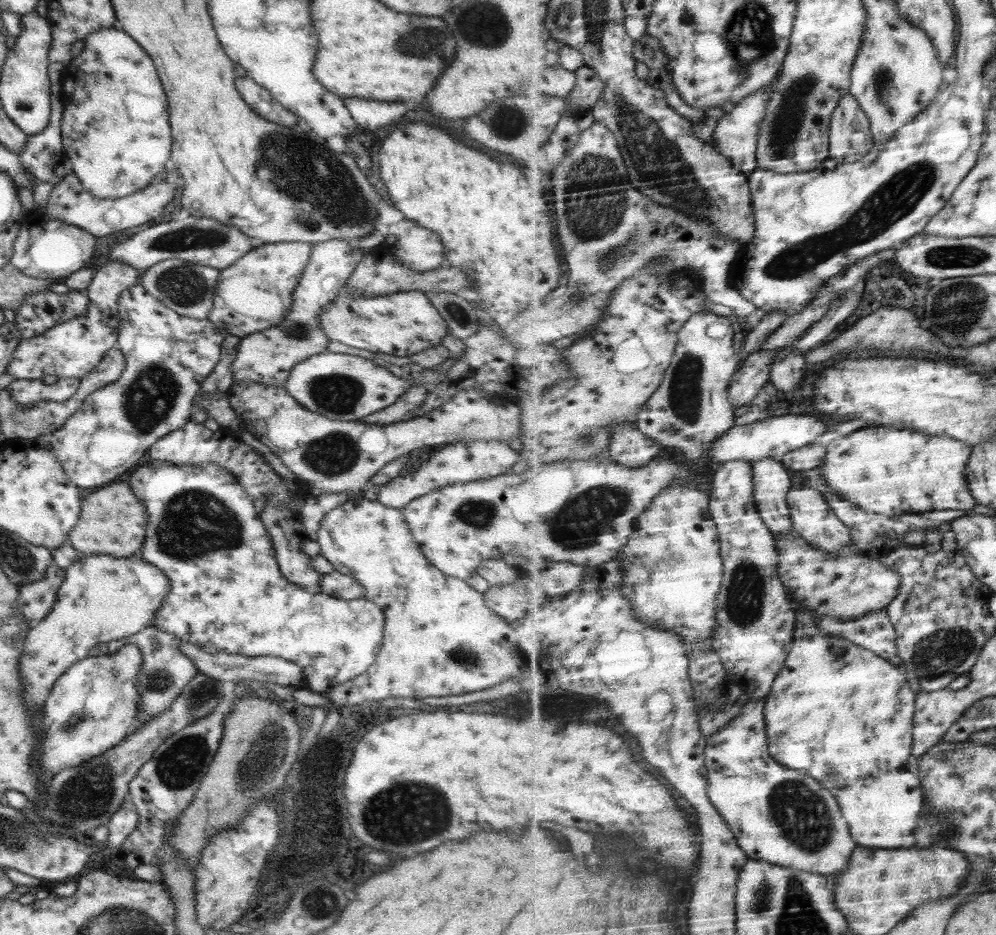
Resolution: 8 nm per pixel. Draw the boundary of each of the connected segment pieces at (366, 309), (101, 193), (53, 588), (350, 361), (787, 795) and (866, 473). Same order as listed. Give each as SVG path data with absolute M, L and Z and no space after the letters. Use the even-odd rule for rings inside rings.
M342 286L338 290L336 302L332 302L318 317L320 327L330 340L338 340L354 348L364 348L370 354L412 356L432 346L442 345L442 340L449 334L449 326L444 317L420 291L392 292L364 298L354 294L348 286Z
M115 28L96 29L83 38L84 50L76 57L71 57L63 70L62 87L64 112L61 124L62 142L66 162L80 182L96 198L122 198L133 192L148 187L162 177L170 166L172 148L171 126L169 122L136 122L130 118L124 101L131 90L154 96L162 100L162 106L168 108L168 97L158 78L154 61L124 31Z
M52 563L46 569L44 578L20 586L18 606L20 613L26 617L28 624L33 625L40 622L54 606L55 596L62 580L64 580L65 569Z
M326 350L294 365L283 387L305 410L331 420L351 422L395 404L414 386L410 377L392 374L372 357L366 359Z
M766 699L750 702L742 714L707 738L707 766L710 786L708 794L718 810L727 818L736 833L740 845L748 851L750 859L764 859L767 862L790 866L797 870L808 870L826 875L830 880L839 877L838 872L851 865L852 854L859 848L854 840L848 818L832 789L812 777L808 771L793 769L774 758L771 753L771 738L768 737Z
M868 428L845 437L834 439L827 447L827 458L818 467L826 476L828 486L860 508L878 514L908 515L913 513L934 512L934 510L966 510L970 514L980 506L968 481L968 466L972 461L974 448L966 441L949 436L930 436L920 430L906 428Z

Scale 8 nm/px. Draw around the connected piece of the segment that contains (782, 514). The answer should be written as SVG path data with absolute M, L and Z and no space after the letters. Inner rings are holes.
M768 457L756 463L755 499L760 514L776 536L795 530L792 508L788 502L792 485L788 467L780 459Z

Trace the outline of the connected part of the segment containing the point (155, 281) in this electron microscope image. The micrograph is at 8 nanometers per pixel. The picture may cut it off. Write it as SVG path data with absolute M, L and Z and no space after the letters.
M168 259L157 262L154 266L142 271L139 283L158 301L178 314L206 319L216 299L216 284L220 280L220 269L186 262L180 259Z

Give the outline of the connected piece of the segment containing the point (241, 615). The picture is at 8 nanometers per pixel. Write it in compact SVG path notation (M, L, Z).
M147 459L146 462L142 463L140 466L134 470L132 473L132 478L128 481L130 482L130 489L134 491L134 495L144 503L144 510L146 510L146 513L148 513L148 523L146 526L145 531L145 538L143 542L143 546L141 547L141 557L144 559L144 561L153 564L156 566L156 568L164 571L166 573L166 576L168 576L170 585L172 585L172 588L170 588L170 591L168 594L166 594L166 598L164 598L164 604L160 606L160 610L156 610L156 616L152 618L152 625L156 627L156 630L162 630L166 631L168 633L172 633L173 635L176 635L176 638L180 641L189 642L192 644L196 644L198 646L206 645L210 647L216 647L218 651L226 652L228 654L238 654L238 655L244 655L244 656L252 656L252 657L259 657L259 656L273 656L273 657L280 657L284 658L286 660L289 660L290 662L294 662L297 666L300 666L302 670L304 670L304 677L306 677L307 684L306 688L310 689L311 691L325 694L329 688L332 688L336 685L342 684L344 682L348 682L349 680L352 680L355 676L358 676L358 674L362 674L363 672L366 672L368 668L374 664L377 654L379 653L379 650L381 649L381 642L384 636L384 624L386 617L384 616L384 611L380 609L378 605L374 601L369 601L368 599L362 597L362 598L356 598L354 600L344 600L339 598L334 598L330 595L326 595L324 593L306 593L303 592L298 585L288 581L286 577L282 576L282 571L280 571L280 567L278 566L278 561L276 560L276 553L274 552L274 549L272 549L272 554L264 554L264 552L256 552L254 550L254 544L256 544L256 530L265 530L264 524L261 522L260 518L260 508L259 505L246 494L246 490L244 490L244 486L240 486L240 482L236 482L236 478L228 472L228 470L224 468L220 468L218 464L212 464L212 462L208 462L208 464L204 465L198 465L198 466L174 466L174 465L168 465L167 462L160 462L153 459Z

